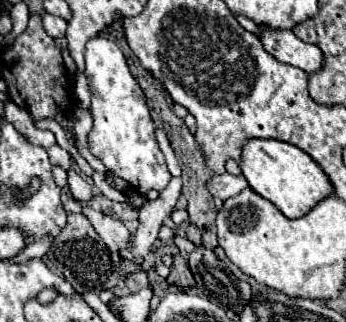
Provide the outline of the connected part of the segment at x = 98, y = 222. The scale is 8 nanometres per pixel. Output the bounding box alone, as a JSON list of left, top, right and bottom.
[61,187,133,251]

